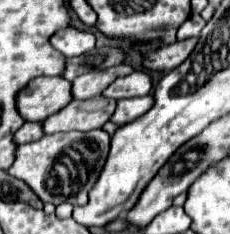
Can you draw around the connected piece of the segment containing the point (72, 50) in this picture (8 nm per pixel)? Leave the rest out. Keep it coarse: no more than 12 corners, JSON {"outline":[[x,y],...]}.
{"outline":[[77,28],[59,30],[51,44],[67,58],[95,46],[95,36]]}

